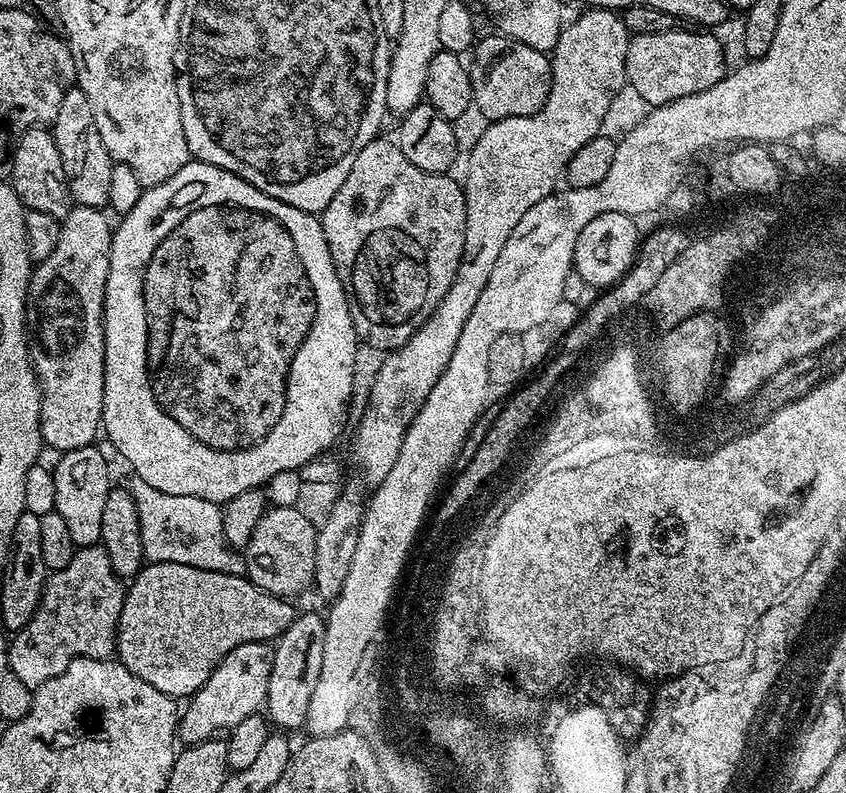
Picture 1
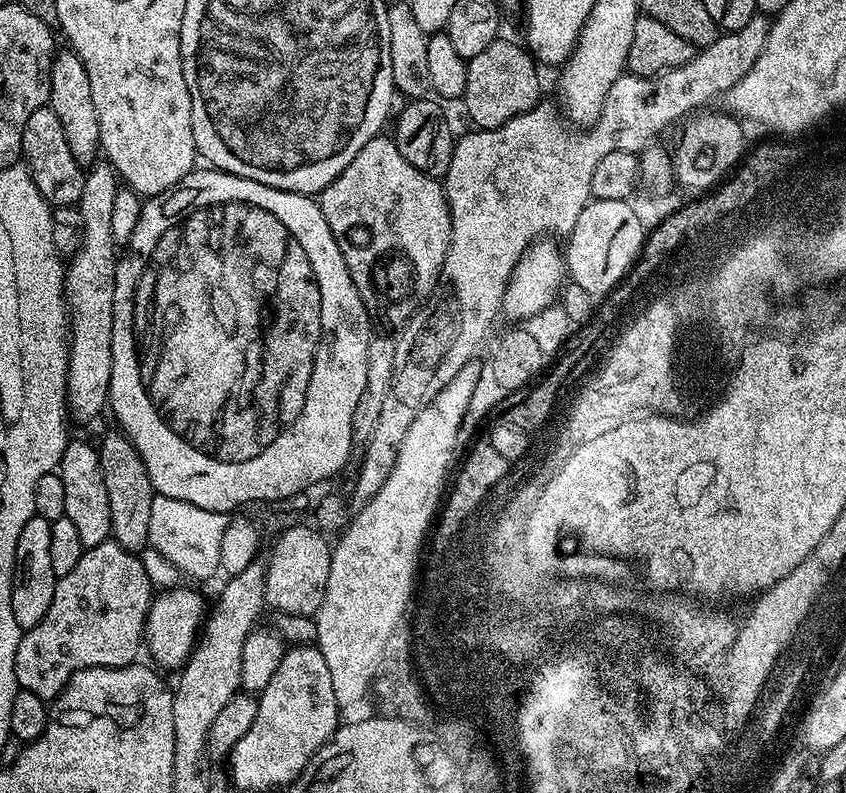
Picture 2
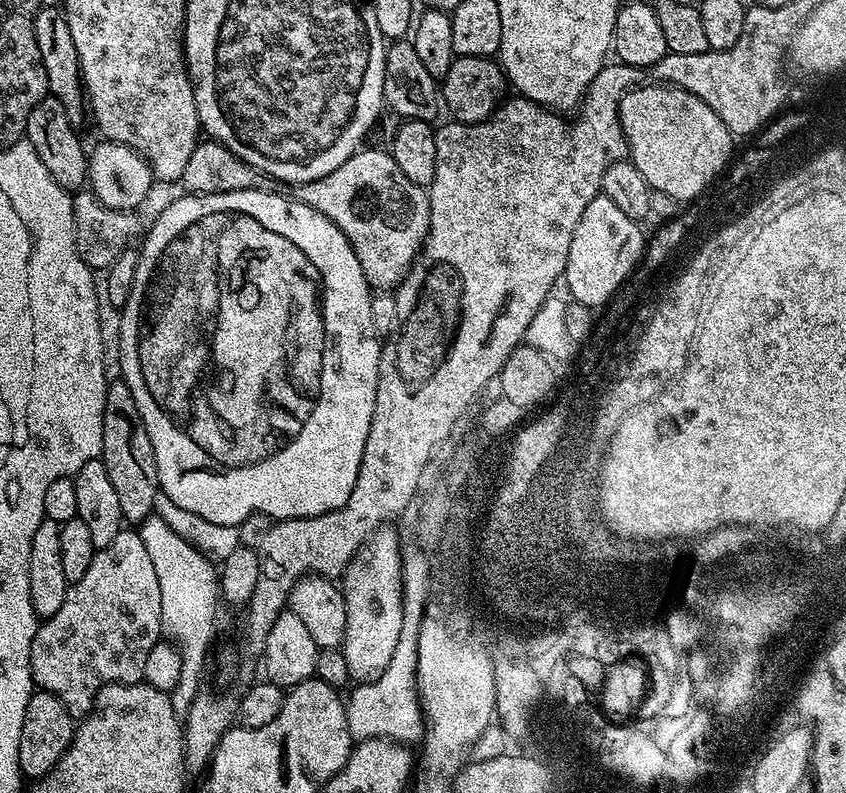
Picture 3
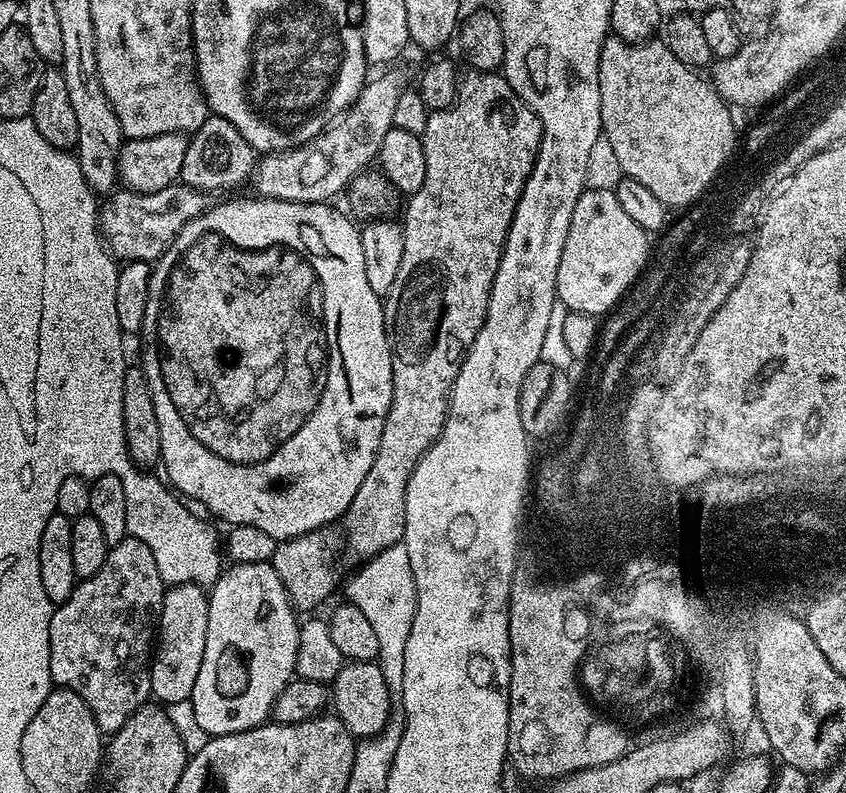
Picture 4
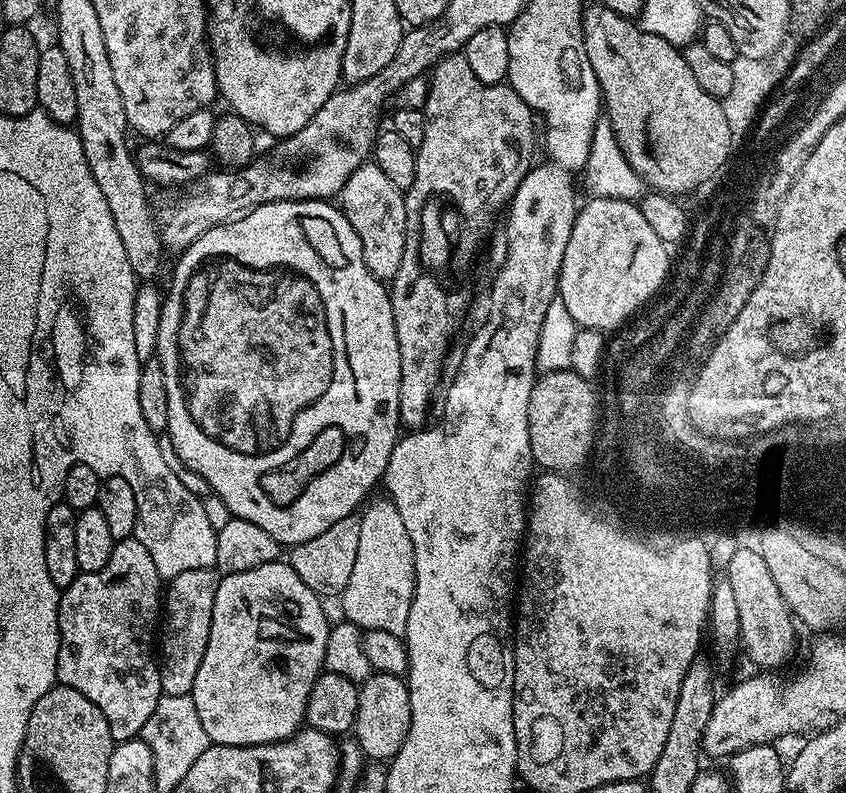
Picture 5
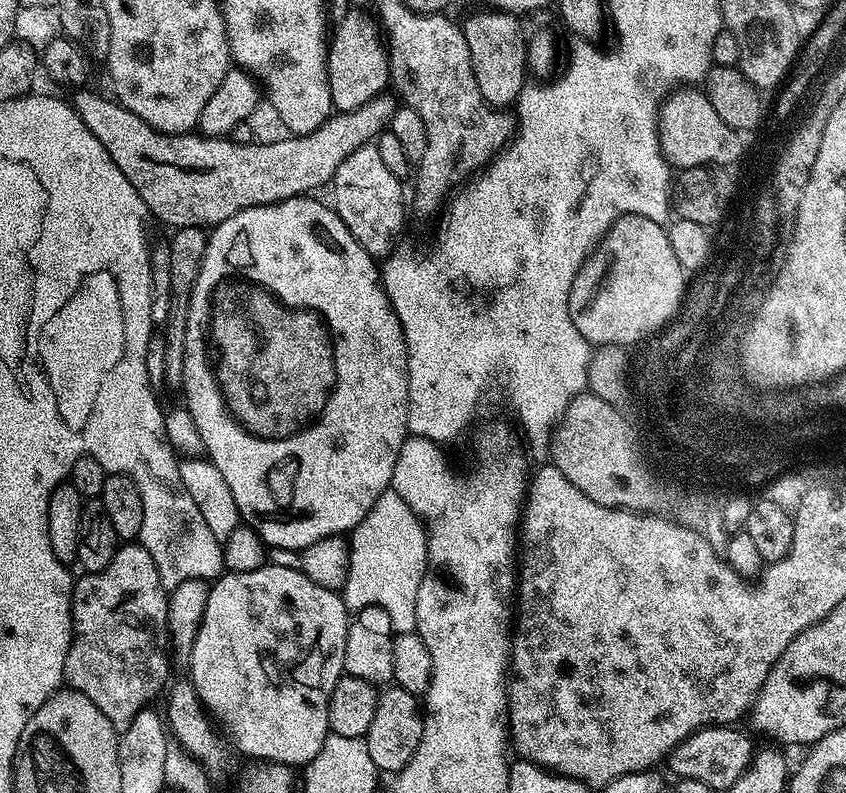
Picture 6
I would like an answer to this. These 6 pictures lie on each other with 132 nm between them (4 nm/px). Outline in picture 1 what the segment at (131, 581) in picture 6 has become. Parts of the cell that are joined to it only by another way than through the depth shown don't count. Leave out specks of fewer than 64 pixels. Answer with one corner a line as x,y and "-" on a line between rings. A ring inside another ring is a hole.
91,544
88,548
77,548
70,563
62,566
62,570
51,573
44,581
42,598
38,602
38,610
34,610
34,618
30,618
24,629
11,637
7,671
12,672
14,678
19,678
27,688
35,690
50,682
50,678
62,674
62,670
66,670
66,666
78,658
109,659
116,650
116,631
125,591
125,581
114,574
114,566
110,566
110,557
102,545

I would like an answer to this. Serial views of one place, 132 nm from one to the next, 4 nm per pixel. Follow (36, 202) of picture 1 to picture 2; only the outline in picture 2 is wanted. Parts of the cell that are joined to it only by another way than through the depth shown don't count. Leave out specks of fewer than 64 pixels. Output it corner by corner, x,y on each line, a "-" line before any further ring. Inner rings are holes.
45,106
34,110
34,114
30,114
30,118
26,118
20,150
23,163
26,165
28,173
31,174
32,181
38,186
38,190
43,194
49,205
79,205
86,172
82,165
74,158
74,154
70,152
70,142
66,142
66,133
62,130
62,122
58,120
58,114
54,114
52,107

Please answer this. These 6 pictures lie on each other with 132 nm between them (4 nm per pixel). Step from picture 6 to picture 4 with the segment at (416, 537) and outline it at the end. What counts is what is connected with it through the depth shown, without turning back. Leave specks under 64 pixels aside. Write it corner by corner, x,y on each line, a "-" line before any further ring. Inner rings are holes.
403,542
399,544
395,544
394,546
390,546
377,553
376,556
371,556
369,560
363,561
360,569
357,570
356,573
353,574
352,577
347,577
346,580
346,588
348,584
348,596
346,596
347,603
353,604
355,608
358,610
362,610
362,614
366,614
366,622
370,622
370,626
374,630
374,634
378,634
378,663
380,669
382,670
382,674
386,678
386,682
388,683
388,688
394,694
400,692
400,687
402,686
402,674
404,673
404,655
406,654
406,638
410,638
410,626
414,622
414,610
416,609
416,587
414,586
414,574
410,570
410,554
406,554
406,546

